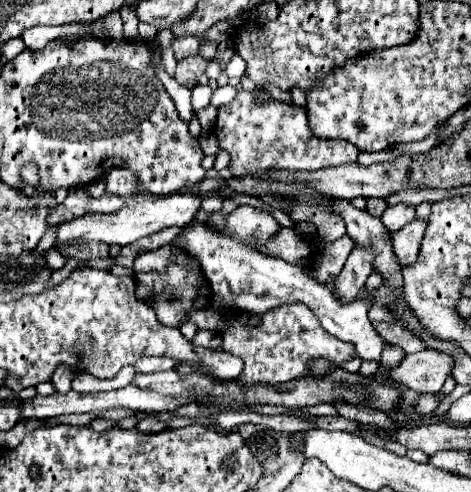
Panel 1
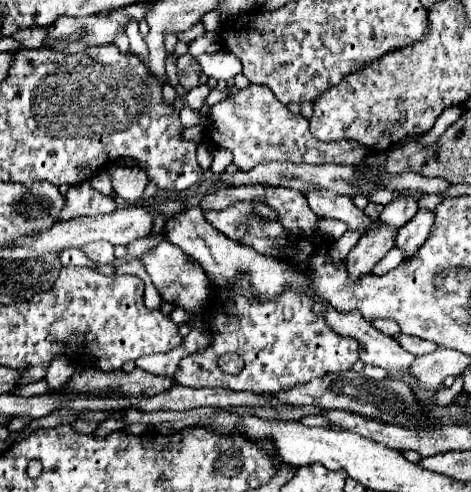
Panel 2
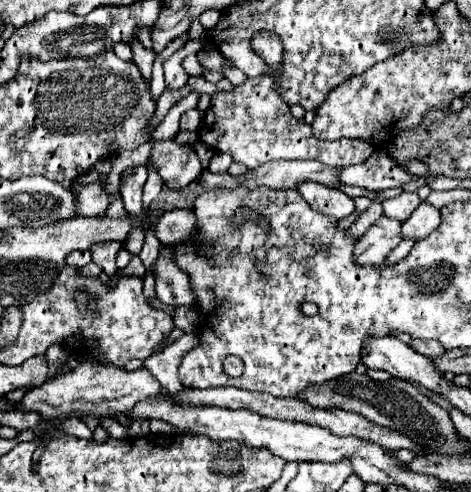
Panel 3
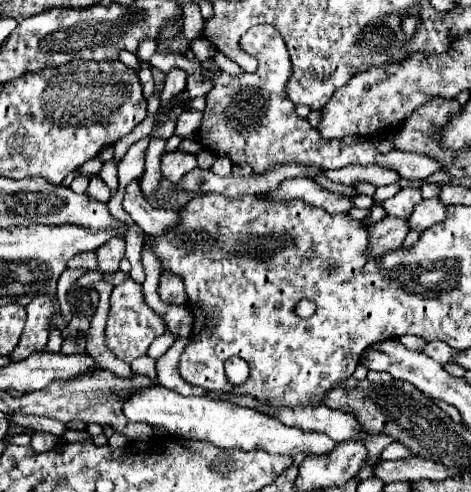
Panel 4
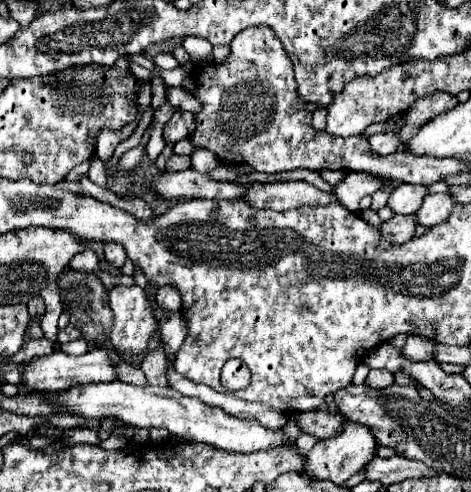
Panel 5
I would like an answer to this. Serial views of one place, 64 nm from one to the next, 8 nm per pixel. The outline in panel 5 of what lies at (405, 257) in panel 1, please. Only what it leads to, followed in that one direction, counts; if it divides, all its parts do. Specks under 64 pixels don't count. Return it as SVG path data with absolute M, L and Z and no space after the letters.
M448 192L444 194L428 194L422 202L422 206L418 208L418 212L414 214L416 216L416 222L420 226L436 226L440 222L444 222L450 212L452 212L452 206L454 206L454 200Z

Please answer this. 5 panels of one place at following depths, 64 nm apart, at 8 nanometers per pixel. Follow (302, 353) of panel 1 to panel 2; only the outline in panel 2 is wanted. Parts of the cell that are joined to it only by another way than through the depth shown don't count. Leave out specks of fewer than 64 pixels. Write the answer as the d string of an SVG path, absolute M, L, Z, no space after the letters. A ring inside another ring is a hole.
M242 284L240 288L244 288L244 292L238 292L234 296L230 296L226 288L218 290L218 296L226 300L214 302L208 310L208 332L212 334L212 344L206 350L194 352L188 358L180 360L174 374L174 380L178 384L192 388L216 386L230 390L248 390L256 394L276 394L328 372L350 370L350 366L358 360L358 342L354 338L338 336L326 326L322 316L312 314L312 300L308 296L300 296L288 290L274 302L256 304L252 302L248 284ZM226 352L236 352L244 360L242 374L234 378L222 378L222 370L216 362Z

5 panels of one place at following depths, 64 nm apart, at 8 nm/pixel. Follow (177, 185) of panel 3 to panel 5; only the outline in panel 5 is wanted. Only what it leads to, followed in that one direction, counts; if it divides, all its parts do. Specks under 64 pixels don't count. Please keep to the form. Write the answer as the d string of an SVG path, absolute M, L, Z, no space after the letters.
M170 156L166 166L164 166L164 172L182 172L182 170L188 170L190 168L190 156Z

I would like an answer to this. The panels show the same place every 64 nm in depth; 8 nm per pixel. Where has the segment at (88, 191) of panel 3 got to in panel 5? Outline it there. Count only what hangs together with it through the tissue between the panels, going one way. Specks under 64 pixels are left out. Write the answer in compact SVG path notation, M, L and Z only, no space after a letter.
M96 154L90 158L90 162L92 162L92 166L90 166L90 174L88 174L88 178L90 178L94 184L106 188L106 174L104 174L106 170L104 170L104 162L98 160Z

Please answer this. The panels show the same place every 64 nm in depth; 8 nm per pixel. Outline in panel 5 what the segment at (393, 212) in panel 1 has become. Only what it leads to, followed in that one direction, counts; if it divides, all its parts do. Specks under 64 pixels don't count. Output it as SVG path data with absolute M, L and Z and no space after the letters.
M402 184L390 194L388 208L394 214L414 214L420 208L420 202L424 200L424 196L426 196L426 188L424 186Z

